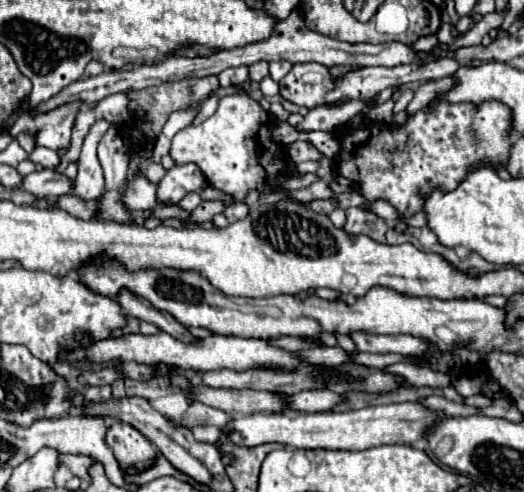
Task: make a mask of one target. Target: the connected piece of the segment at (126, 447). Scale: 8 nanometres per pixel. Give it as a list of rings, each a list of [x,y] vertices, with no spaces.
[[[114,421],[108,429],[106,443],[110,445],[122,475],[136,475],[150,469],[156,463],[158,451],[152,447],[148,437],[124,421]]]

